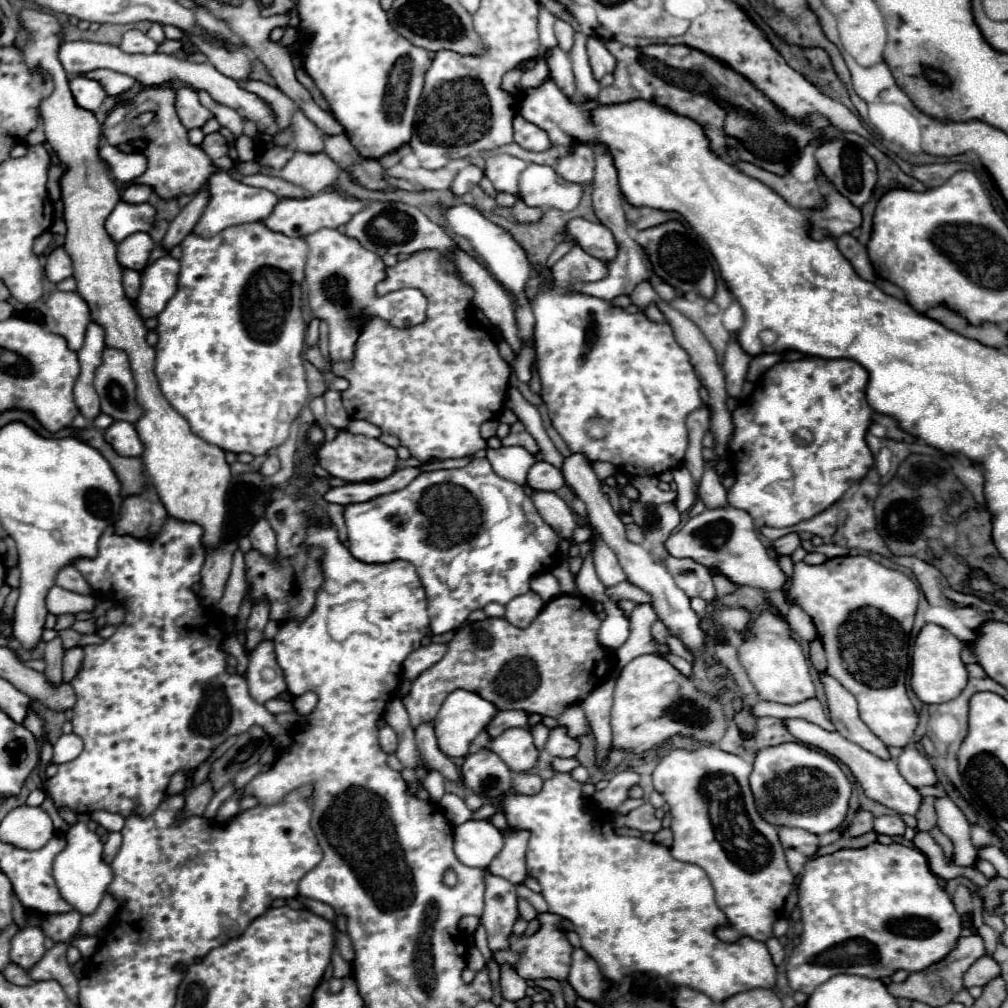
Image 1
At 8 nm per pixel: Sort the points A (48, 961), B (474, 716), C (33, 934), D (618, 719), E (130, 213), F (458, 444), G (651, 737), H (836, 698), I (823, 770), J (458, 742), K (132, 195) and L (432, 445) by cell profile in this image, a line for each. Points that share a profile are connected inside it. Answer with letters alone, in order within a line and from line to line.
A
B J
C
D G
E
F L
H
I
K

